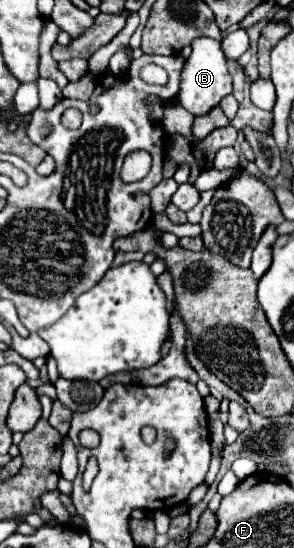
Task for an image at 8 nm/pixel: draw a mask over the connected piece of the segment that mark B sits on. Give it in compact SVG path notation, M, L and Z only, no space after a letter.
M197 38L191 44L193 52L185 60L185 66L181 70L181 86L179 86L179 102L185 110L189 110L193 116L207 114L213 106L219 104L219 100L227 94L231 94L231 76L229 76L229 64L227 58L221 52L221 44L211 38Z

